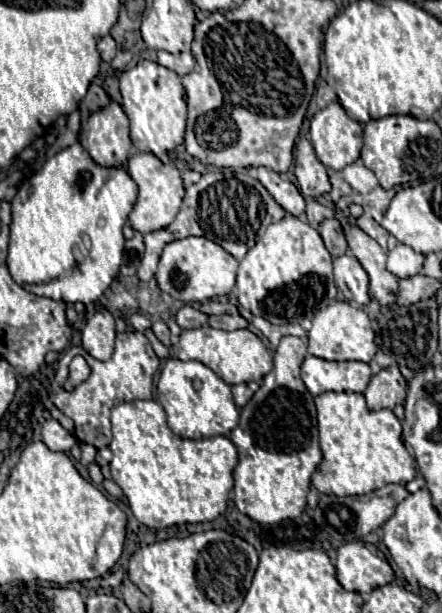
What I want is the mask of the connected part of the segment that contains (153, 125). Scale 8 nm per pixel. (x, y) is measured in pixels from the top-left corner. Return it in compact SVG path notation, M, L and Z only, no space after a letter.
M140 60L136 68L120 76L122 108L130 120L132 144L142 152L162 156L184 142L186 128L186 92L180 76L152 60Z

